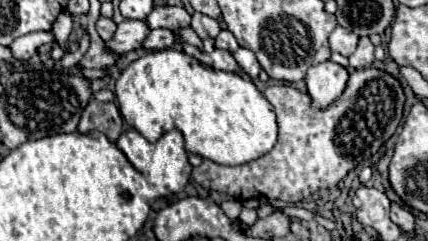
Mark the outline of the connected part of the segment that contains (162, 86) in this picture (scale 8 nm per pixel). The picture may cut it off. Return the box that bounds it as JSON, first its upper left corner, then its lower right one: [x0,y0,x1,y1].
[116,47,278,165]

